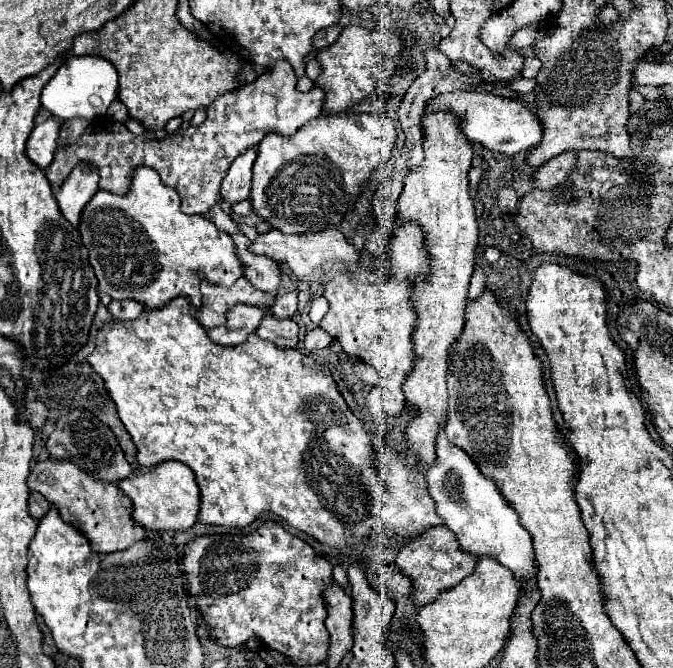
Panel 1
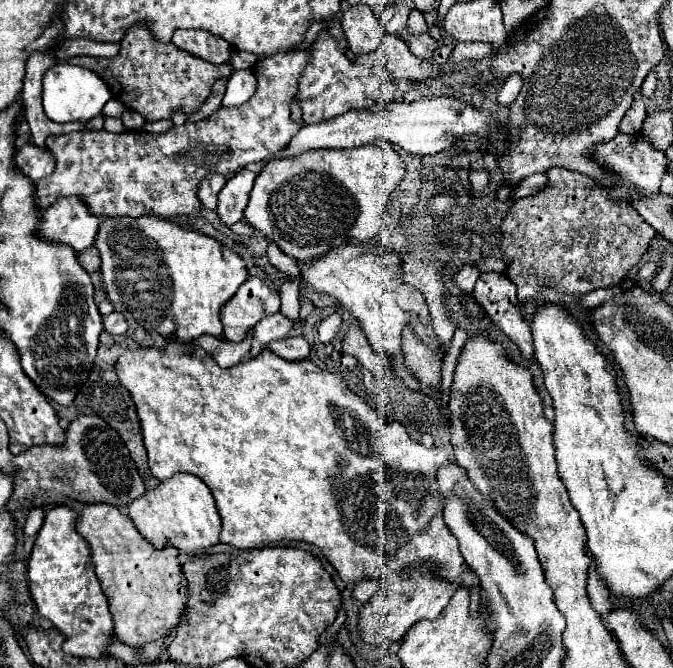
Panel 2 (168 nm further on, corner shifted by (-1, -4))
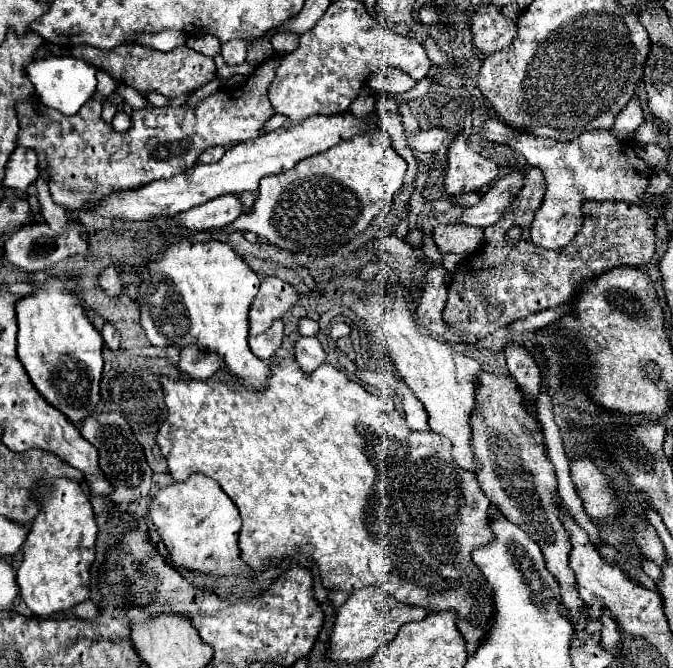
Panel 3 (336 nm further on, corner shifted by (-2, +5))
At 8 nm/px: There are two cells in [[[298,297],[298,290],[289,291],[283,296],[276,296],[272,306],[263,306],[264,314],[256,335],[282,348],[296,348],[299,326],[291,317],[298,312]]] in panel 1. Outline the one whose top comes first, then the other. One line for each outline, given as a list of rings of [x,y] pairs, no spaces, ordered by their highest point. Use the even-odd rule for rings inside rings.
[[[289,291],[283,296],[276,296],[274,303],[272,303],[272,313],[277,318],[291,318],[298,312],[297,301],[299,297],[299,291]]]
[[[265,305],[262,309],[264,309],[264,314],[256,335],[282,348],[296,348],[299,334],[298,324],[292,318],[275,317],[270,305]]]

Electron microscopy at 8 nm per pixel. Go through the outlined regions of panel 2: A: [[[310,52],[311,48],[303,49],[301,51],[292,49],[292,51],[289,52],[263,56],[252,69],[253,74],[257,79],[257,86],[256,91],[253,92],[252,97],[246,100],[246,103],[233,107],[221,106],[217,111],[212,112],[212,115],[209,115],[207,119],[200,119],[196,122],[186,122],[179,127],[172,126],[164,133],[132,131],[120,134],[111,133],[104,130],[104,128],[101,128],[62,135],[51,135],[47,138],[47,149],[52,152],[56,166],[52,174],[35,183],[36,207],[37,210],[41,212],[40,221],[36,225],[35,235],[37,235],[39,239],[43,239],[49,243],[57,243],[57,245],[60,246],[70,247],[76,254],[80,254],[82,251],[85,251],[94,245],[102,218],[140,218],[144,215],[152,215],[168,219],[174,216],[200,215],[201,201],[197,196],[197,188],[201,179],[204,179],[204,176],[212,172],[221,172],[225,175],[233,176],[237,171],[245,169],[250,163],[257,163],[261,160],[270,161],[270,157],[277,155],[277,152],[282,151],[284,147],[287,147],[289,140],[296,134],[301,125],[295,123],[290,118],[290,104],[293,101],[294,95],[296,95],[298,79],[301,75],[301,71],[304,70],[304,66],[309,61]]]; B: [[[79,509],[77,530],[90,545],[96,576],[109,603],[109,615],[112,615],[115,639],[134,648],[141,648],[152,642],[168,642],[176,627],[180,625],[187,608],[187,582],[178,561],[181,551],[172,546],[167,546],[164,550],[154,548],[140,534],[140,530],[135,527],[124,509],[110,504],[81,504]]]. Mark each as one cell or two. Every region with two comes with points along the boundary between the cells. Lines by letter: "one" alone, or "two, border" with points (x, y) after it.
A: two, border (41, 212), (52, 206), (61, 197), (77, 197), (82, 205), (94, 217), (100, 220)
B: one

